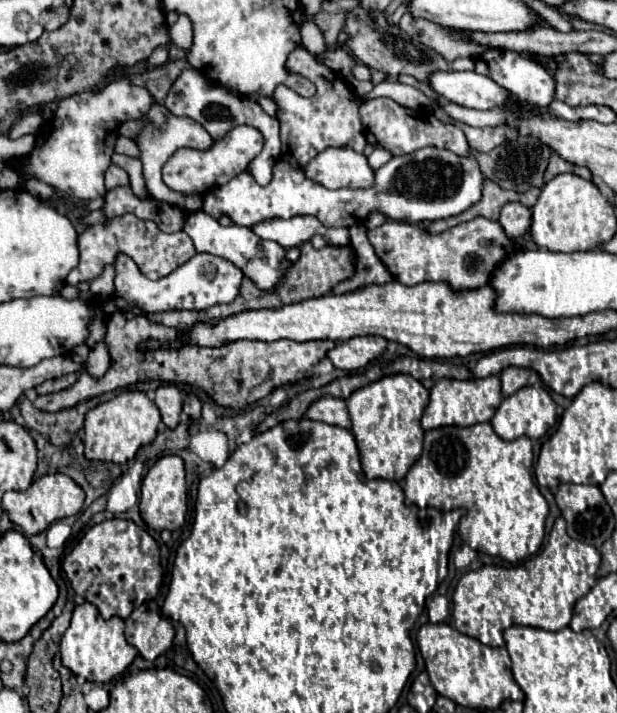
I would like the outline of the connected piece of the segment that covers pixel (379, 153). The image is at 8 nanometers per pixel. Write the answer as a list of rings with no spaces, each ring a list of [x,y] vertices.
[[[374,150],[374,152],[368,156],[368,164],[370,164],[372,170],[378,170],[378,168],[384,166],[390,158],[392,158],[390,152],[386,152],[386,150]]]

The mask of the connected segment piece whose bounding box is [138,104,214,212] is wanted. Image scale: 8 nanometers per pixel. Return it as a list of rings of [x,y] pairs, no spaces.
[[[154,104],[154,106],[146,112],[146,118],[148,118],[148,126],[146,126],[146,130],[140,134],[140,138],[138,138],[138,148],[140,148],[140,160],[142,160],[142,164],[144,164],[144,178],[146,178],[146,188],[148,188],[150,196],[156,200],[168,202],[168,204],[182,206],[182,208],[188,210],[188,212],[200,210],[204,196],[201,194],[186,196],[185,194],[170,190],[162,180],[162,164],[164,164],[176,150],[180,150],[180,148],[194,148],[194,150],[200,151],[210,150],[212,144],[214,144],[214,140],[210,138],[210,134],[208,134],[198,122],[194,122],[192,118],[178,118],[178,116],[170,114],[162,104]]]

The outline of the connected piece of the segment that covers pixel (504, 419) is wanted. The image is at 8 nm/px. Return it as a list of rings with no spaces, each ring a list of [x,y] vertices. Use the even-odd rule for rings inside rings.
[[[526,386],[526,388],[518,390],[516,394],[502,400],[502,404],[496,410],[494,418],[490,420],[490,424],[492,424],[494,432],[506,442],[516,440],[520,436],[528,436],[528,438],[536,440],[536,438],[542,438],[544,434],[548,434],[556,426],[556,404],[544,388]]]

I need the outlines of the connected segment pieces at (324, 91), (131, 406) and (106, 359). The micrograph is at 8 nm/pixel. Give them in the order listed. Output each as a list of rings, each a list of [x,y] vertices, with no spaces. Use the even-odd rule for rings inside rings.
[[[296,48],[294,52],[290,52],[286,68],[288,72],[308,78],[318,90],[312,98],[302,98],[286,86],[278,86],[278,90],[274,90],[274,100],[278,104],[278,120],[280,120],[282,156],[292,166],[304,168],[306,162],[310,162],[316,154],[320,154],[330,146],[352,148],[356,152],[362,152],[366,146],[366,138],[364,138],[362,122],[358,116],[360,104],[356,94],[344,82],[344,78],[338,76],[334,70],[326,68],[324,64],[316,62],[314,56],[304,48]]]
[[[122,392],[112,400],[92,408],[84,422],[84,456],[88,460],[102,460],[114,464],[126,464],[136,456],[142,446],[154,442],[160,424],[160,410],[142,392]]]
[[[98,342],[94,348],[90,348],[90,356],[88,356],[88,364],[86,364],[86,372],[92,378],[102,378],[110,368],[110,356],[108,356],[108,348],[104,342]]]

